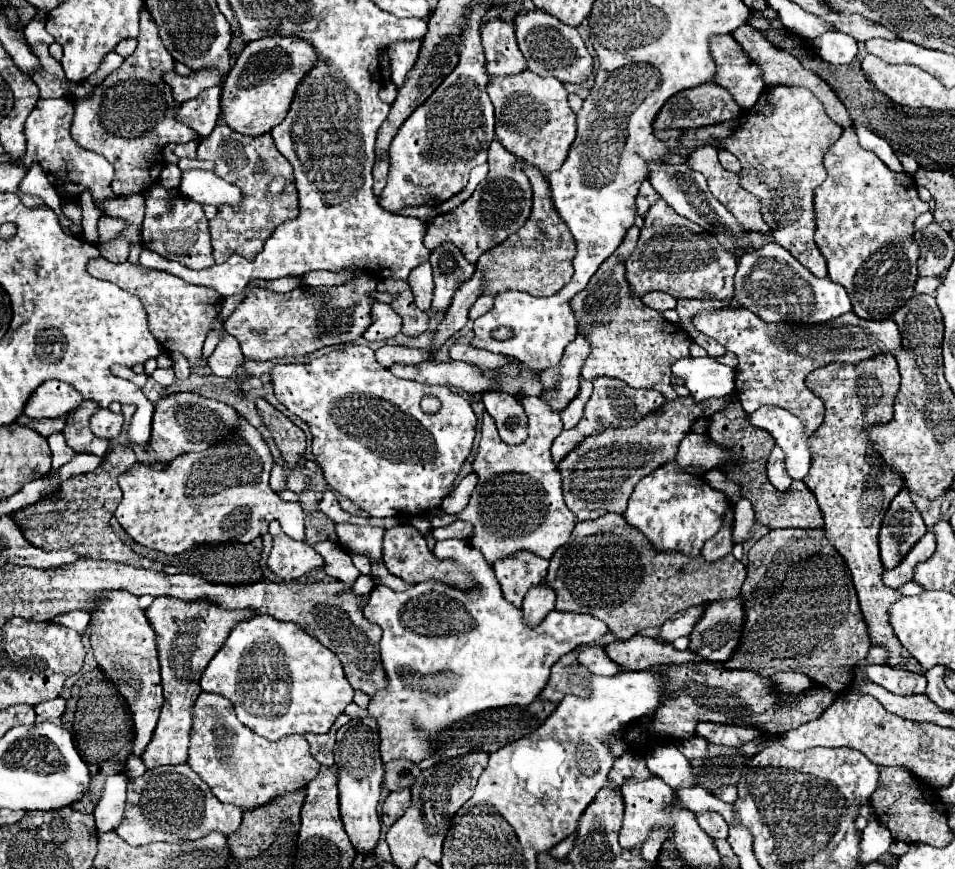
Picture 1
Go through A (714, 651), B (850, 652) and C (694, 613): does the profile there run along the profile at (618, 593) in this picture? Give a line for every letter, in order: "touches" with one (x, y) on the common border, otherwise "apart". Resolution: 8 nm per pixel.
A: touches (723, 599)
B: touches (743, 581)
C: touches (682, 611)

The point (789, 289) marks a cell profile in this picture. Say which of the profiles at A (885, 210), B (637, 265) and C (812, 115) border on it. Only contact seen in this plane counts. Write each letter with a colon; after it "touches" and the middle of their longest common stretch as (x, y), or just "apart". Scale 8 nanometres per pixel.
A: touches (845, 290)
B: touches (733, 280)
C: touches (799, 261)

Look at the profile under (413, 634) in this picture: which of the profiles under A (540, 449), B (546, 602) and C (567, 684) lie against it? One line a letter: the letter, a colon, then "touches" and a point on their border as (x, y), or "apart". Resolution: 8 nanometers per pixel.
A: touches (479, 551)
B: touches (537, 624)
C: touches (551, 668)

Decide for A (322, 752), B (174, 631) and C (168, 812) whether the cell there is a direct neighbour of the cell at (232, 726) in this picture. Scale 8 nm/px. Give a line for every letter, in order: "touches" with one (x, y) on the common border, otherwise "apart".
A: touches (310, 751)
B: touches (191, 725)
C: touches (211, 790)

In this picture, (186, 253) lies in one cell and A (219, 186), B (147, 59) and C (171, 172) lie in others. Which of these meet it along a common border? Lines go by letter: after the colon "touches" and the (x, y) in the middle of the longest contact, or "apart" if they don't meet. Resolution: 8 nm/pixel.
A: touches (190, 199)
B: touches (151, 186)
C: touches (165, 187)

